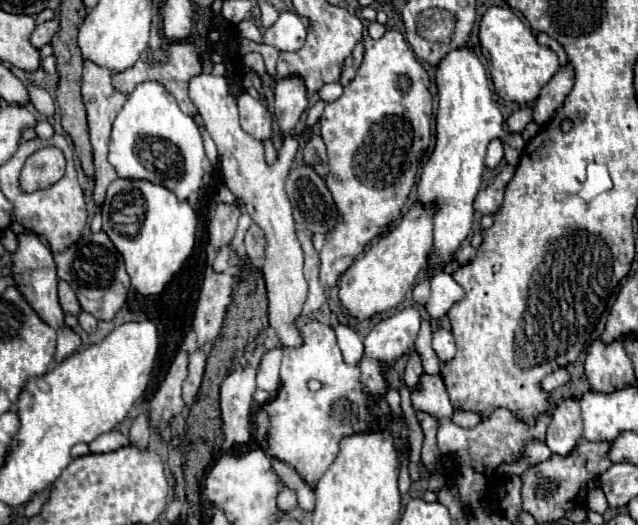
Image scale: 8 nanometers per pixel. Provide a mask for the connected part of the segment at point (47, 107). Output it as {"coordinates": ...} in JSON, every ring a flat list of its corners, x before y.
{"coordinates":[[27,85,29,87,29,95,31,95,31,103,35,105,35,109,45,115,45,117,53,117,53,111,55,111,55,105,53,105,53,99,49,97,49,93,41,87,35,87,35,85]]}

